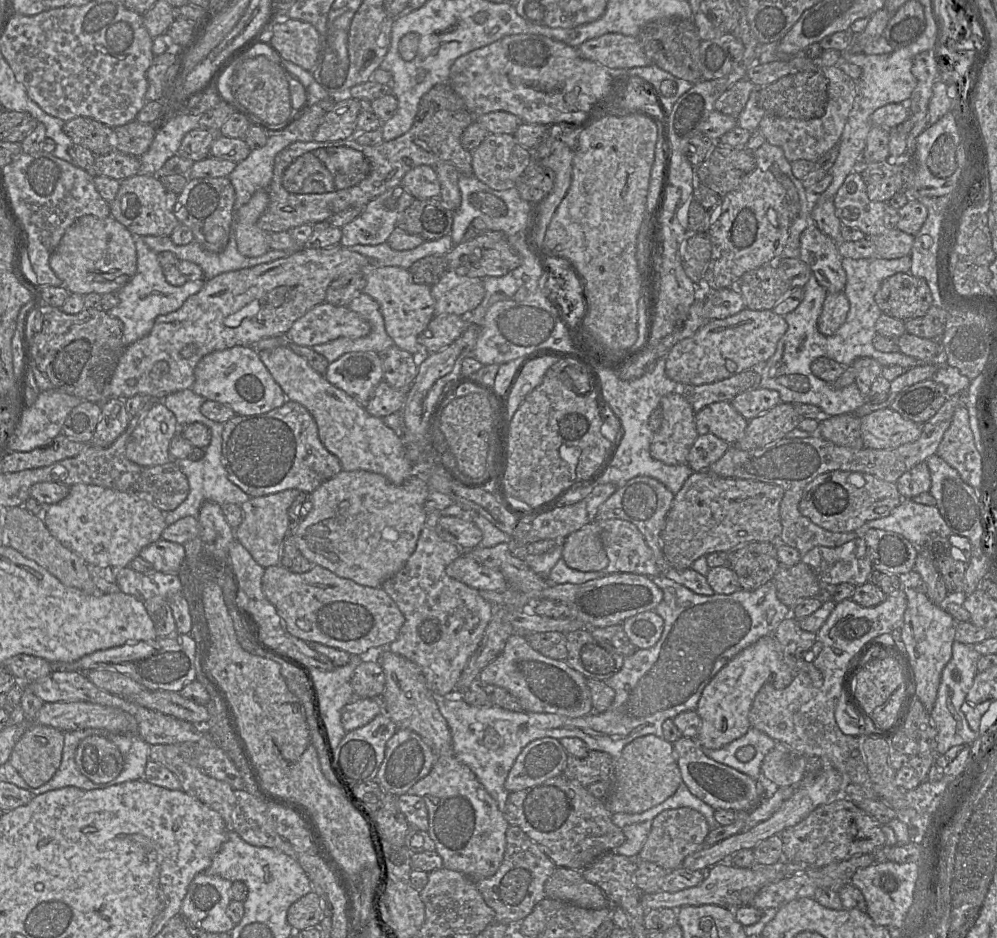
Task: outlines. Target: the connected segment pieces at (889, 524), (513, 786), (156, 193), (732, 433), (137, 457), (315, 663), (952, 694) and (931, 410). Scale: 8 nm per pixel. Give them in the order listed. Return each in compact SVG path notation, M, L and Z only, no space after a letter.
M903 498L887 517L869 521L855 532L858 537L863 537L869 529L898 533L916 547L923 547L931 533L941 537L952 534L936 506L922 505Z
M544 737L527 744L505 780L509 792L533 787L564 772L569 754L560 740Z
M138 173L120 181L119 190L109 207L111 216L133 235L170 236L181 225L175 214L177 201L178 195L168 190L158 175Z
M715 402L695 413L695 425L699 435L714 434L733 445L743 436L748 426L731 402Z
M156 401L129 436L126 457L144 467L165 464L171 461L169 445L178 431L174 413Z
M234 540L230 546L228 561L238 582L239 602L242 604L247 619L253 628L255 638L262 644L295 658L309 668L317 667L322 670L332 670L335 666L328 657L317 652L309 642L291 635L285 629L275 606L266 598L262 590L265 568L255 561L238 540Z
M958 641L952 645L952 657L943 668L938 687L937 697L930 712L931 720L937 730L937 751L939 755L945 754L950 748L957 745L972 745L980 736L974 732L961 710L966 695L971 688L977 672L977 662L981 657L973 647Z
M928 379L901 391L890 408L908 420L924 424L937 413L947 399L945 387Z

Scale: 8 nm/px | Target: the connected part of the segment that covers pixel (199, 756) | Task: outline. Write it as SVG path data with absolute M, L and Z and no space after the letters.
M207 734L198 742L174 744L181 756L204 774L228 783L236 790L245 789L243 778L234 762Z

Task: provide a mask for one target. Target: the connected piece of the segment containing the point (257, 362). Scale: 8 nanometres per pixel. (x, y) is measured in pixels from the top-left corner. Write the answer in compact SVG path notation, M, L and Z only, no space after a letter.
M236 345L205 355L195 367L192 390L207 400L220 402L236 414L244 416L267 413L288 400L252 346Z

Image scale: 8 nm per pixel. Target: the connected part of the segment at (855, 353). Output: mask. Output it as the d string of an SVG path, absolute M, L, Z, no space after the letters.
M907 255L907 256L904 256L904 257L901 257L901 258L897 258L897 259L883 259L883 258L880 258L880 257L863 258L863 259L843 258L842 259L842 266L843 266L843 268L846 272L846 276L847 276L847 281L846 281L846 286L845 286L844 293L845 293L845 295L847 296L847 298L850 302L850 309L849 309L849 313L848 313L848 316L847 316L847 319L846 319L845 323L839 328L839 330L836 332L836 334L834 334L832 336L825 336L818 329L818 319L821 315L823 304L824 304L824 301L827 297L828 292L824 287L822 287L819 284L815 275L812 274L809 281L807 282L807 284L804 287L804 299L802 300L800 305L794 311L792 311L792 312L790 312L790 313L788 313L787 315L784 316L784 318L786 319L786 322L788 324L788 329L787 329L786 333L783 335L783 337L779 340L774 355L767 362L762 364L761 366L759 366L757 368L752 368L752 369L760 369L760 373L761 373L760 387L778 391L779 394L780 394L780 397L781 397L781 402L791 403L791 404L804 403L804 404L816 405L822 410L823 417L832 417L832 416L837 416L837 415L842 415L842 414L852 414L853 412L855 412L858 408L860 408L867 401L867 398L864 397L861 394L861 392L860 392L860 390L859 390L859 388L858 388L858 386L856 385L855 382L852 383L851 385L847 386L847 387L844 387L844 388L841 388L841 389L836 389L832 386L832 384L816 377L811 371L811 364L817 358L827 357L827 358L835 360L836 362L842 364L845 367L847 367L849 365L852 365L852 363L856 359L862 358L862 357L873 358L873 359L877 360L883 367L898 365L898 366L904 368L904 370L909 370L909 369L914 368L914 367L918 366L919 364L921 364L921 362L919 362L915 358L913 358L911 356L908 356L908 355L906 355L906 354L904 354L900 351L890 352L890 353L880 352L880 351L876 350L874 345L873 345L873 339L874 339L875 335L877 334L876 323L877 323L877 320L879 319L879 317L882 314L881 309L879 308L879 306L877 305L877 303L875 301L875 295L877 293L877 291L879 290L882 282L885 279L887 279L888 277L890 277L894 274L900 273L900 272L902 272L902 273L909 273L910 272L910 269L911 269L911 257L910 257L910 255Z

